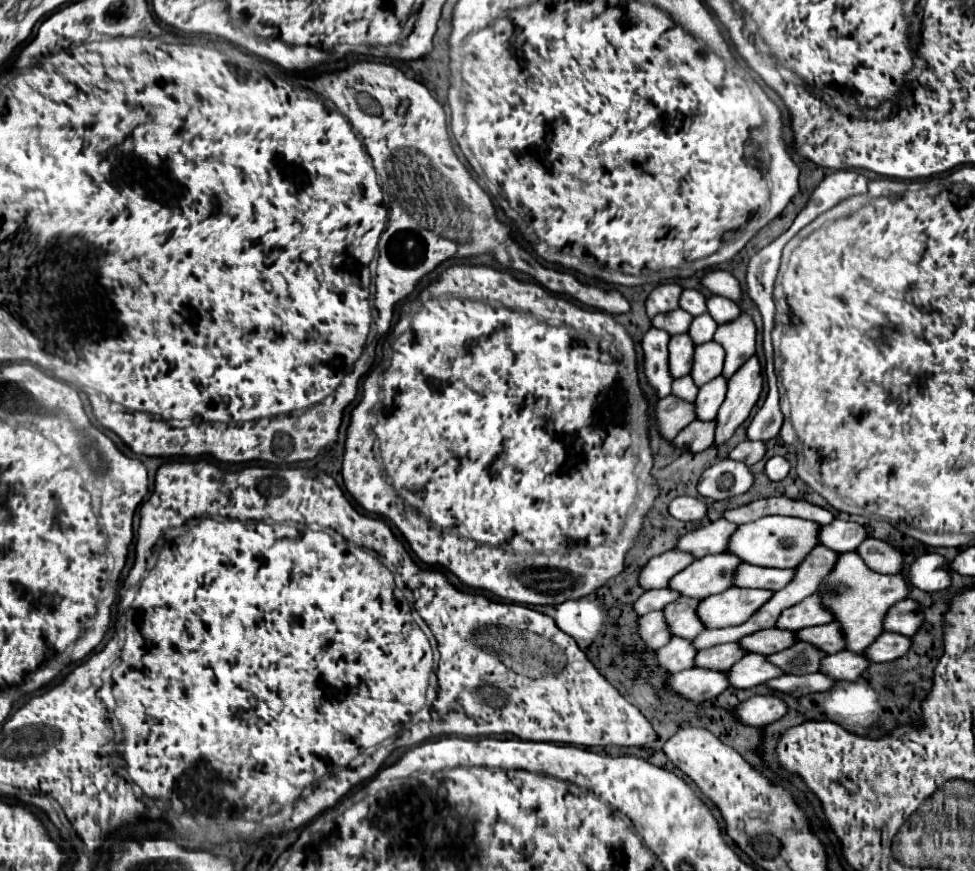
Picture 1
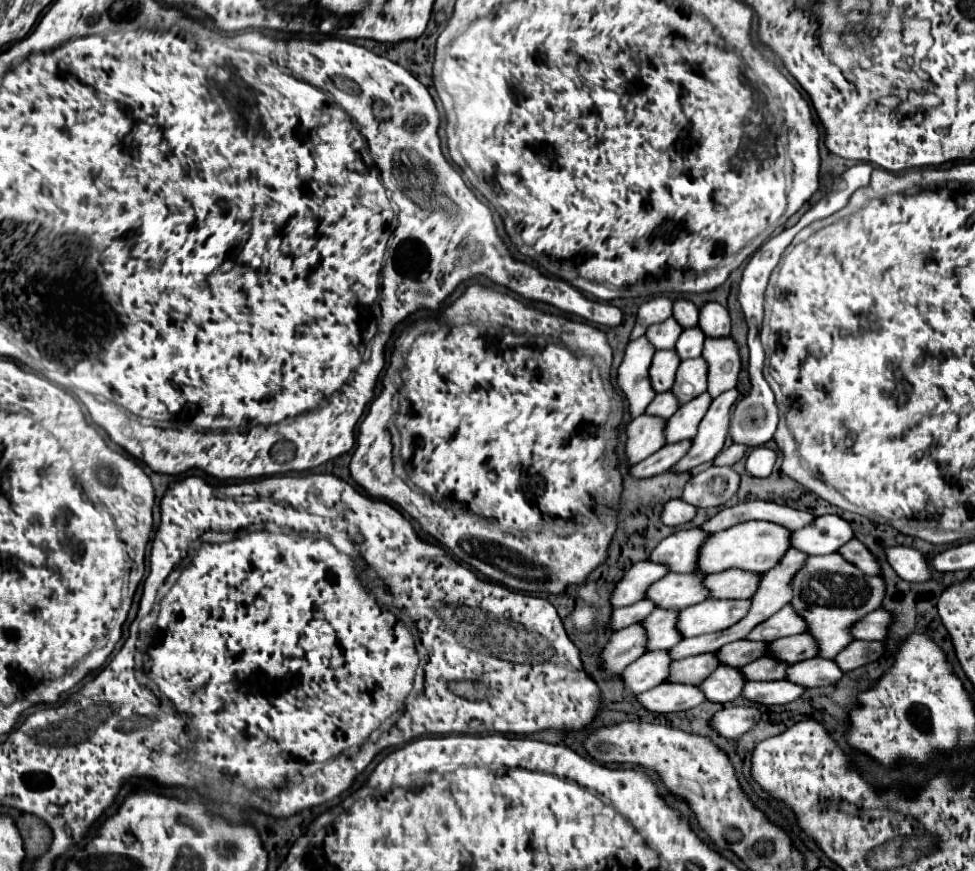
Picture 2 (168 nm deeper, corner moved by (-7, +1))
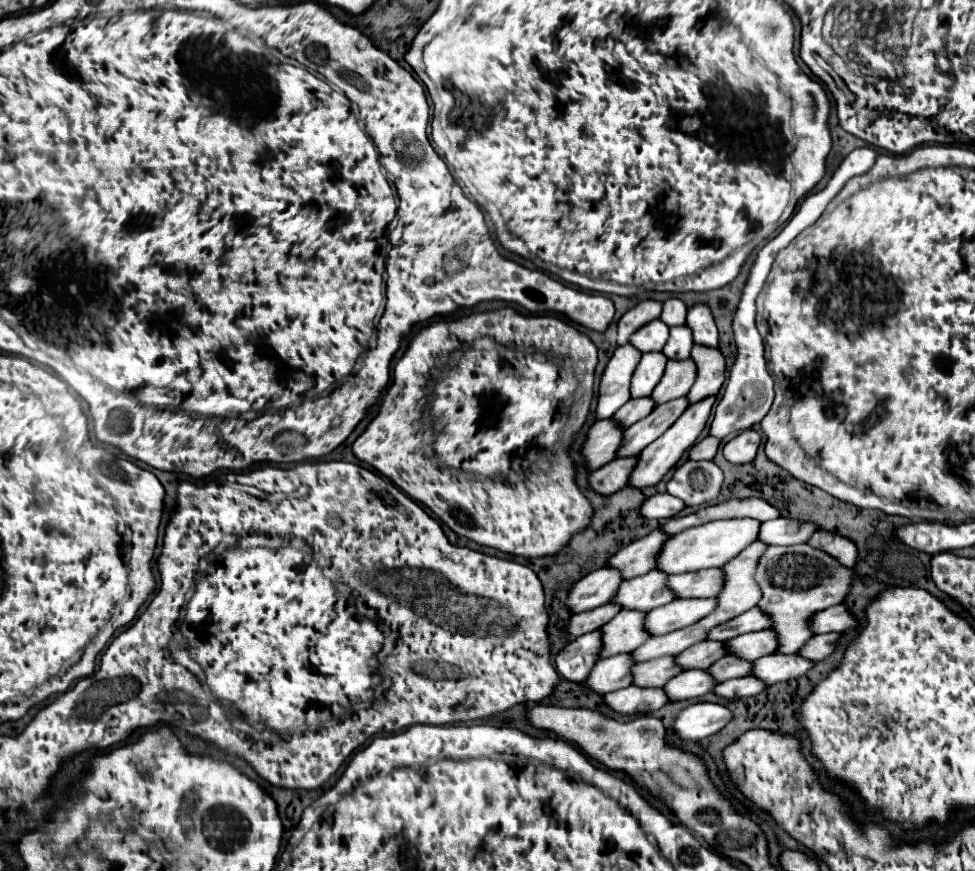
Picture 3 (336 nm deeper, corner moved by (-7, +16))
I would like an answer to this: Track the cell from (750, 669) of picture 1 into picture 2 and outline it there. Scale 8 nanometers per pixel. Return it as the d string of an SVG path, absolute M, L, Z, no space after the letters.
M721 665L699 687L705 691L707 701L729 703L729 701L733 701L735 697L741 695L745 683L747 683L747 679L745 679L745 675L741 675L739 667Z

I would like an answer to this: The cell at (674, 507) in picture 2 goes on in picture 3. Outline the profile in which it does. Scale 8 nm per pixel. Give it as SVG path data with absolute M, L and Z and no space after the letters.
M667 492L665 494L655 494L651 498L647 498L641 508L639 508L639 514L643 518L673 518L677 516L681 510L685 508L685 504L681 504L681 500L677 500L675 496L669 496Z

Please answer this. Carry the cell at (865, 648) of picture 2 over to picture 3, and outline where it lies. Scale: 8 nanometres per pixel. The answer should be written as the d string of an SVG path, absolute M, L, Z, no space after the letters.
M839 634L813 636L813 638L809 638L809 640L797 650L797 656L807 658L807 660L811 660L811 662L823 660L823 658L827 658L827 656L833 652L837 640L839 640Z

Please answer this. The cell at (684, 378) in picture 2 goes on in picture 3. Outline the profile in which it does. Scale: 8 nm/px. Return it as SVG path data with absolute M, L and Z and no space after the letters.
M669 360L661 382L655 386L651 394L651 400L655 402L655 406L659 406L669 400L687 396L695 376L697 376L697 368L693 368L693 360L683 360L683 362Z

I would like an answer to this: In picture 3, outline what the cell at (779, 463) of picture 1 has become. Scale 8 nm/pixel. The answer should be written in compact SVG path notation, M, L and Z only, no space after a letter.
M749 428L749 430L743 430L741 434L737 434L735 438L731 438L723 446L723 456L733 464L747 464L747 462L753 462L759 444L761 444L759 432Z

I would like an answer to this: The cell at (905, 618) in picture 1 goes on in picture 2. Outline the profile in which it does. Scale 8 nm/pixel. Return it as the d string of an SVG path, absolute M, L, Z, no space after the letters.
M877 609L869 613L865 619L857 621L853 627L855 639L867 639L867 641L885 641L889 627L893 623L893 613L887 609Z

